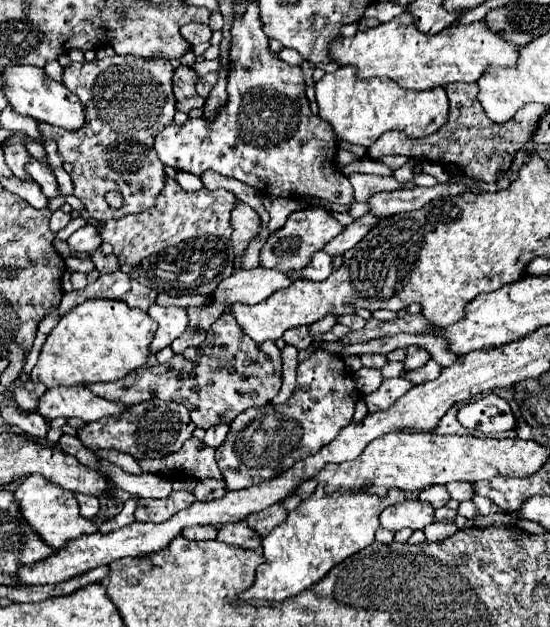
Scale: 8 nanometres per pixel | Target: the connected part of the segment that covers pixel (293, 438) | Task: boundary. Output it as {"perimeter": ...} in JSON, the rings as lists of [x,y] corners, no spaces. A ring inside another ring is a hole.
{"perimeter":[[[329,314],[323,320],[319,320],[317,324],[309,326],[311,338],[313,338],[313,352],[307,360],[299,362],[297,366],[297,390],[291,396],[291,400],[283,406],[275,406],[275,404],[267,404],[263,408],[249,408],[245,412],[241,412],[233,422],[231,422],[231,430],[227,434],[227,440],[217,448],[217,464],[221,468],[223,474],[223,482],[227,490],[241,490],[253,484],[259,484],[263,480],[271,480],[275,476],[279,476],[281,472],[285,472],[287,468],[291,468],[295,462],[315,454],[319,448],[323,448],[325,444],[329,444],[343,426],[347,426],[353,420],[353,412],[355,412],[355,404],[357,398],[361,398],[361,392],[355,388],[355,380],[351,376],[349,370],[345,370],[343,376],[343,358],[321,350],[323,344],[323,334],[329,332],[333,326],[337,324],[337,316]]]}

